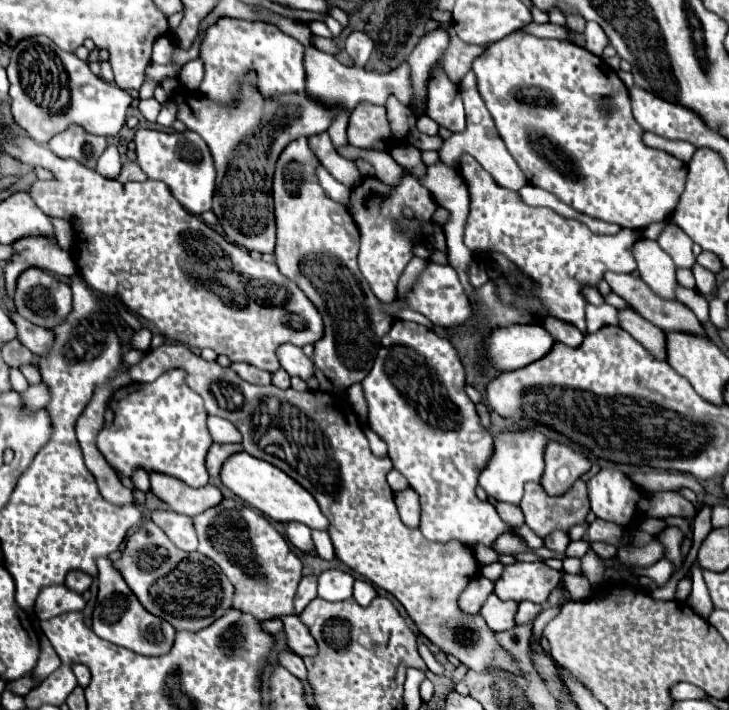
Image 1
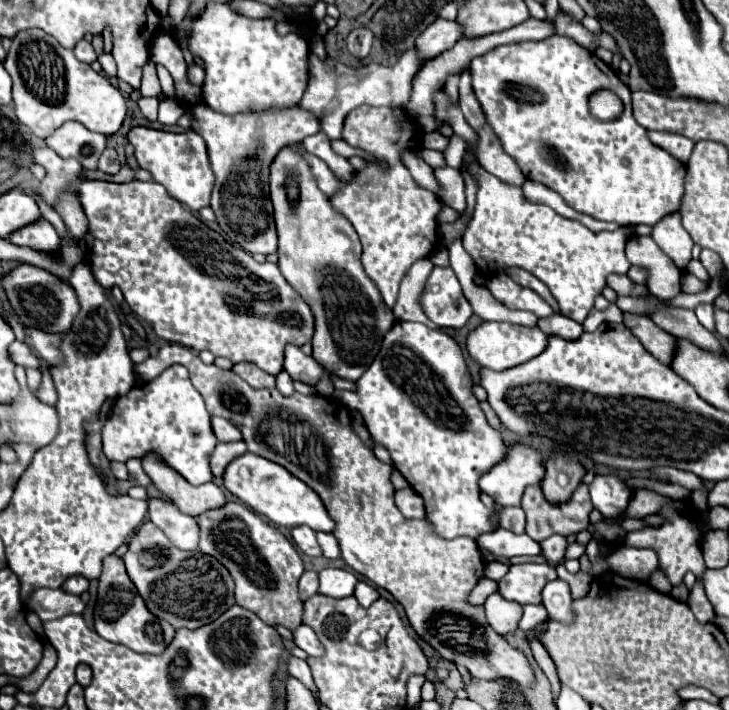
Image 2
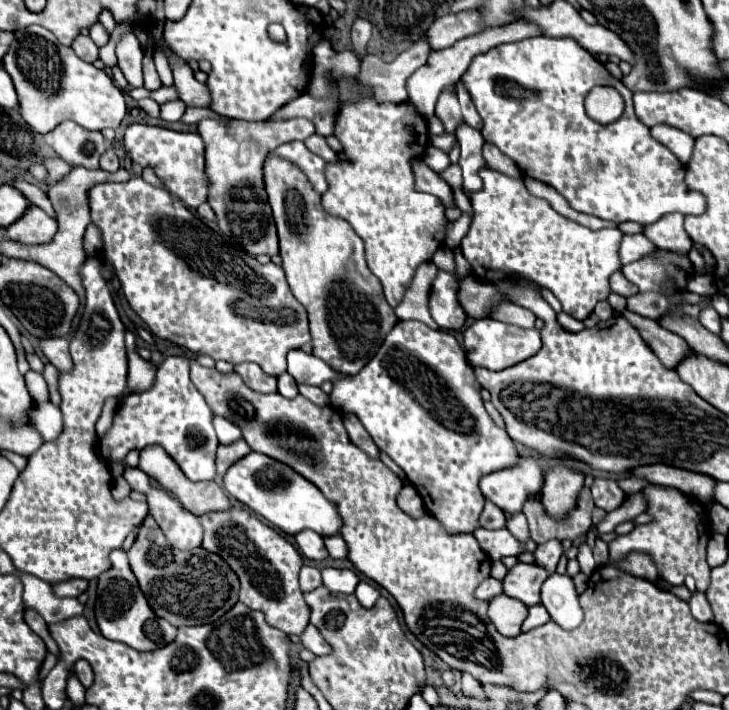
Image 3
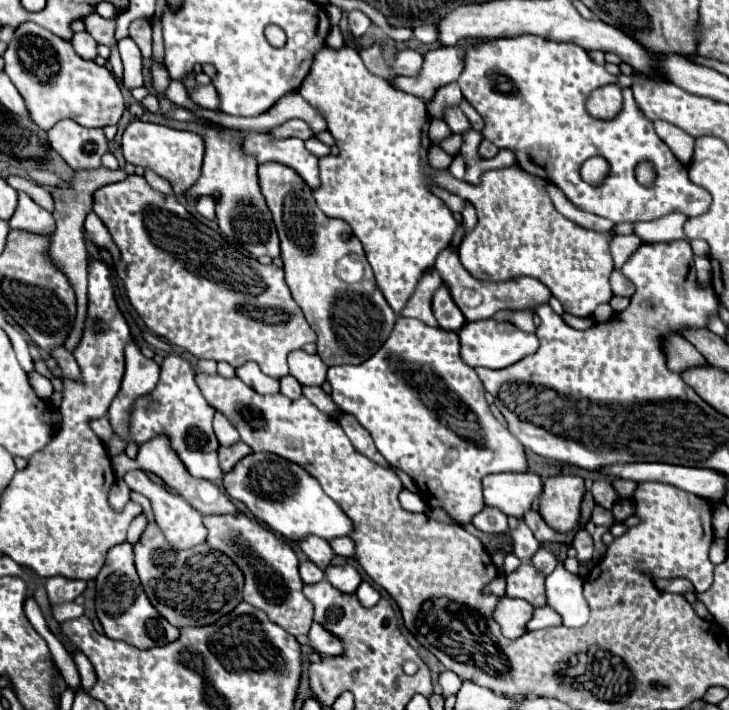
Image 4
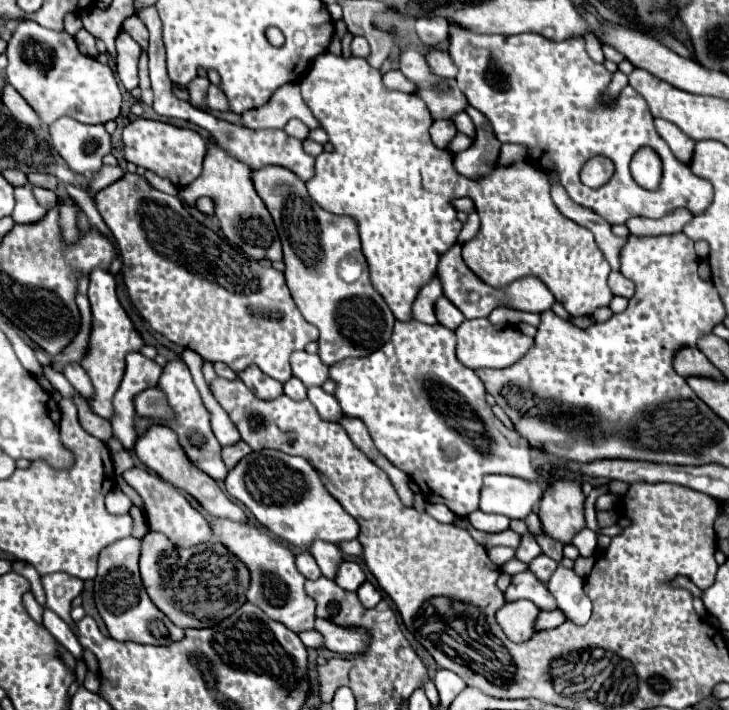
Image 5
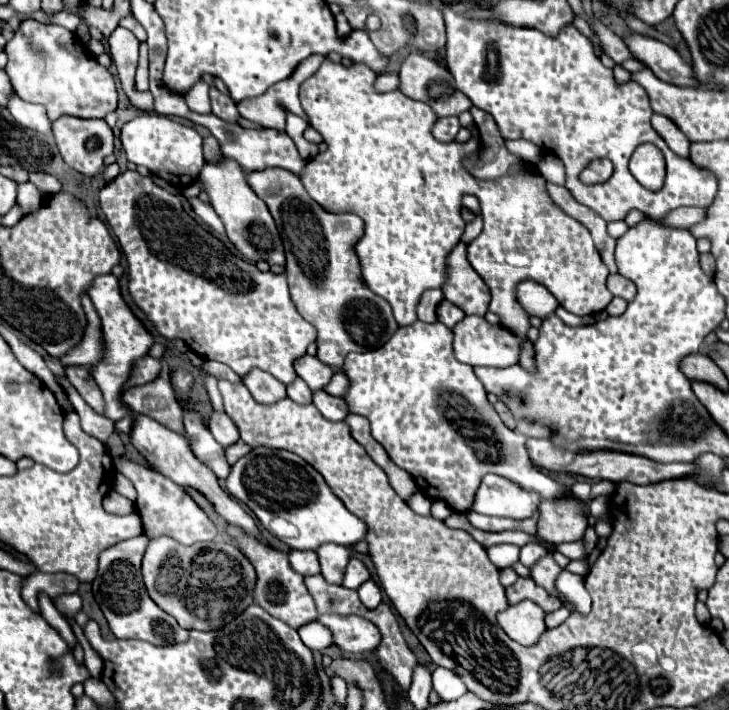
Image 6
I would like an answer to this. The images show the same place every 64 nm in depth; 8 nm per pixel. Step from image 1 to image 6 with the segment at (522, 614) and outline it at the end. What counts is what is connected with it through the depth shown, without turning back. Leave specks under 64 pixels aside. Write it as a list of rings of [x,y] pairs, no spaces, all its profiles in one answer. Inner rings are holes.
[[[560,608],[560,610],[556,610],[556,612],[546,614],[546,616],[544,616],[544,624],[546,624],[546,628],[556,628],[556,626],[560,626],[568,616],[570,616],[570,610],[568,610],[568,608]]]

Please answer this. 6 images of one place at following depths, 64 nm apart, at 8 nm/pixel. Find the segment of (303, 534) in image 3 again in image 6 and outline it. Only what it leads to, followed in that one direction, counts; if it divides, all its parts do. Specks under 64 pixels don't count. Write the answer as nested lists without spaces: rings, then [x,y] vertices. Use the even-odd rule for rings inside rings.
[[[322,544],[316,550],[320,566],[322,566],[322,576],[332,582],[332,584],[340,584],[342,576],[344,576],[344,568],[350,560],[350,552],[346,546],[336,546],[336,544]]]

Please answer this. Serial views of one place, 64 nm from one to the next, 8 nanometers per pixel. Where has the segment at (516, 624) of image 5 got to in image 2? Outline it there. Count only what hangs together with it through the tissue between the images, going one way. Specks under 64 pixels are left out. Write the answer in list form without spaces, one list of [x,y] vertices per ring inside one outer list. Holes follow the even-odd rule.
[[[498,594],[488,596],[488,600],[484,602],[484,610],[486,610],[486,620],[488,624],[498,632],[498,634],[508,634],[516,630],[516,622],[520,620],[520,612],[522,606],[510,600],[504,600]]]

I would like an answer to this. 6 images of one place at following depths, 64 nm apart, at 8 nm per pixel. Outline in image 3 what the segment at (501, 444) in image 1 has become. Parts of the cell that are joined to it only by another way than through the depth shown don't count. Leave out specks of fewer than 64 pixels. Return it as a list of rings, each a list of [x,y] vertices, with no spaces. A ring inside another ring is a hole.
[[[520,458],[510,468],[492,472],[480,480],[484,498],[494,502],[506,514],[520,512],[530,494],[538,494],[542,488],[542,468],[532,458]]]

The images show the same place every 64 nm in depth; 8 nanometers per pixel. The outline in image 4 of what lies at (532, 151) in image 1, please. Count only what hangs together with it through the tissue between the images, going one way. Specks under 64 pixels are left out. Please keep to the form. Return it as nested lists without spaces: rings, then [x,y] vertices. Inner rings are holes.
[[[524,34],[516,38],[498,38],[486,44],[476,44],[468,48],[466,68],[458,78],[458,86],[464,98],[478,110],[484,120],[482,136],[496,144],[498,148],[506,148],[514,152],[516,162],[528,174],[534,174],[550,184],[558,186],[564,196],[584,212],[598,214],[612,222],[648,222],[670,212],[682,212],[686,216],[700,216],[710,208],[712,198],[704,188],[694,186],[688,180],[688,170],[680,164],[670,148],[656,136],[650,120],[644,120],[640,108],[632,100],[632,90],[624,88],[624,108],[614,120],[594,120],[586,112],[586,98],[598,86],[606,86],[616,82],[618,78],[608,74],[604,66],[598,66],[590,60],[588,52],[572,42],[556,42],[540,36]],[[602,156],[610,164],[610,172],[600,186],[592,186],[580,178],[582,164],[592,158]],[[646,160],[656,168],[656,182],[652,186],[642,186],[636,180],[636,166]]]

